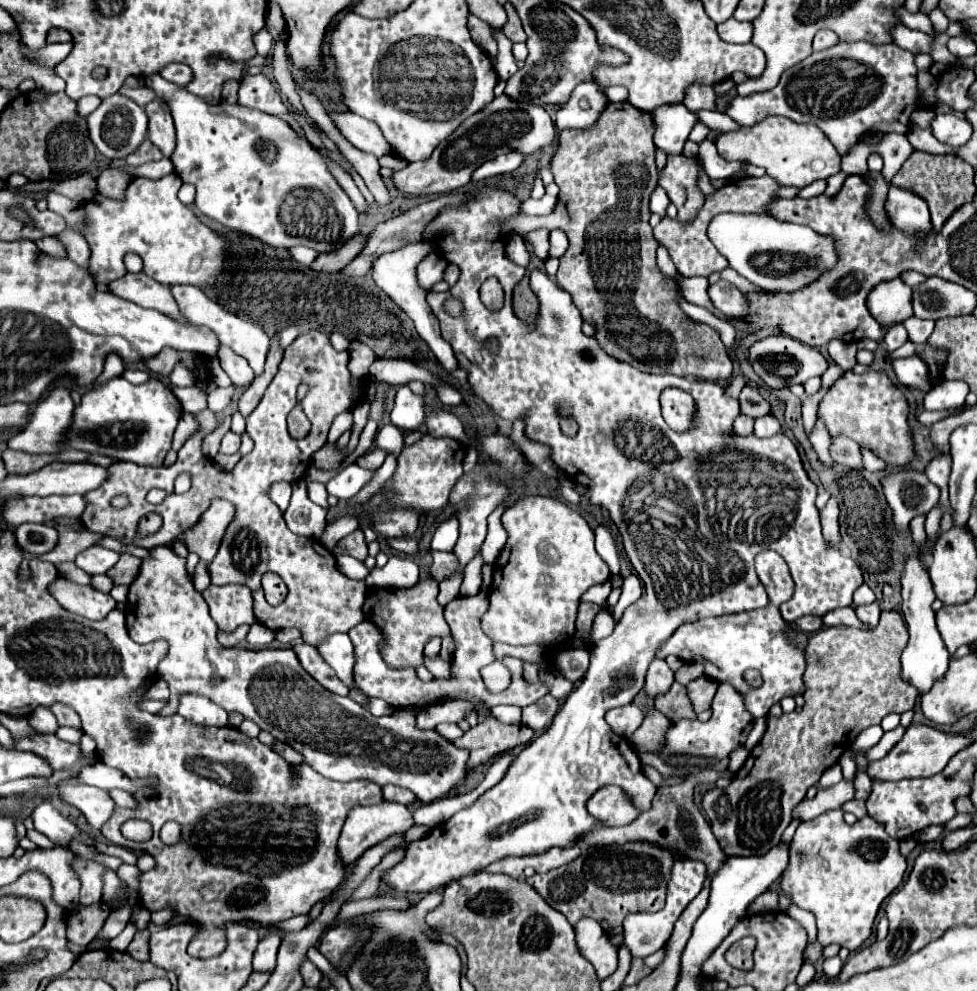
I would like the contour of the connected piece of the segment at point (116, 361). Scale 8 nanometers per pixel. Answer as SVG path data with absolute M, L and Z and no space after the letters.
M111 353L111 355L107 357L107 361L105 361L103 375L101 375L101 377L97 377L95 385L105 383L105 381L109 381L109 379L113 379L113 377L119 377L123 371L125 371L125 365L123 365L121 357L119 357L119 355L115 355L115 353Z

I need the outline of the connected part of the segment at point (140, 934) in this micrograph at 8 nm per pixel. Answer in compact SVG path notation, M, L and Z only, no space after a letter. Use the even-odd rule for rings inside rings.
M149 929L137 931L133 941L127 947L127 953L135 957L137 961L147 961L149 959Z

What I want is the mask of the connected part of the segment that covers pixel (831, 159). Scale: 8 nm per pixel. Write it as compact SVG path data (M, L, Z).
M765 117L753 127L721 133L715 145L723 159L763 167L781 187L801 189L815 179L827 179L839 173L841 165L841 155L817 125L795 125L795 121L787 121L787 117Z

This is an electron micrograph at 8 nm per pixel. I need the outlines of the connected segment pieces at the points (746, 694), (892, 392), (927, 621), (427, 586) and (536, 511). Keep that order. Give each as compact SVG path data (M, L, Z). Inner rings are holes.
M759 553L755 559L756 573L764 586L767 586L769 605L759 611L747 613L733 613L727 617L705 617L695 623L681 625L657 651L659 659L667 655L679 657L683 663L701 663L705 667L705 675L715 681L727 681L735 687L737 693L743 695L747 711L759 719L767 717L769 707L777 703L781 697L789 693L803 693L803 667L805 657L803 649L795 649L787 643L785 631L791 627L779 615L779 606L788 601L794 591L789 569L777 553ZM769 586L769 587L768 587ZM773 586L773 587L770 587ZM778 594L778 596L777 596ZM755 667L763 675L763 685L759 689L749 689L743 683L743 671Z
M847 371L821 399L817 413L819 417L823 417L829 435L845 435L857 441L861 447L871 449L891 467L907 465L913 459L913 441L907 421L907 399L881 371L871 371L863 375Z
M923 547L923 553L917 553L917 549L911 553L911 561L905 565L905 573L901 577L901 595L903 595L903 619L907 623L909 631L909 643L903 649L901 655L901 679L909 685L913 685L919 693L927 693L935 679L943 677L943 673L949 667L949 653L945 649L945 643L937 631L935 625L935 611L931 609L931 603L935 601L935 593L931 589L929 581L929 555Z
M423 579L411 589L367 589L363 615L383 633L383 643L379 647L383 651L381 655L390 667L402 669L423 665L423 647L427 645L427 641L433 637L449 635L449 625L443 619L443 609L439 609L437 593L439 583L435 579Z
M523 497L523 499L519 499L515 505L507 507L507 511L505 511L503 517L501 517L501 523L503 523L503 527L505 527L505 531L507 531L509 537L507 537L507 543L505 543L503 551L499 553L497 563L495 563L495 567L493 567L493 583L491 583L491 593L489 593L491 605L489 605L489 611L483 615L483 621L481 621L483 631L485 631L493 641L501 641L501 643L507 643L507 645L531 645L531 643L537 643L537 645L541 645L541 647L553 647L553 645L561 643L563 639L573 637L573 633L575 633L575 617L577 617L577 607L579 607L579 597L581 597L589 587L593 587L593 585L597 585L597 583L605 583L605 581L609 579L609 575L611 575L607 563L605 563L605 561L597 555L597 551L595 551L595 535L593 535L589 523L587 523L575 509L571 509L571 507L565 505L561 499L555 499L555 497Z

